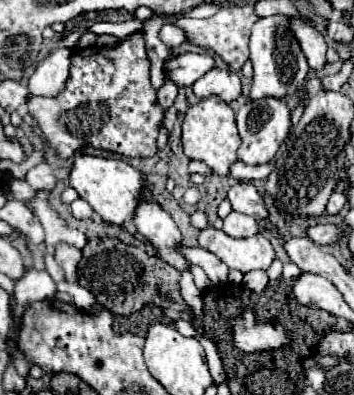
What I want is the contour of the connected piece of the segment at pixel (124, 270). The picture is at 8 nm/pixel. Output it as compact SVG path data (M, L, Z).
M95 239L89 241L83 249L83 259L79 263L79 285L89 289L97 301L117 315L131 315L147 303L157 303L161 309L187 311L183 297L179 293L181 273L171 265L165 265L155 255L149 255L143 249L125 245L117 239Z

